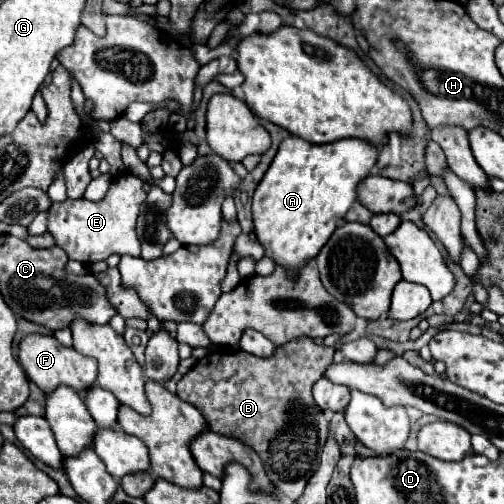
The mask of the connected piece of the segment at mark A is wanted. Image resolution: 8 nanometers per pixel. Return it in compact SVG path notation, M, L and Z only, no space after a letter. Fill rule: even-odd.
M293 134L287 136L279 144L279 150L269 170L265 172L263 180L259 182L253 194L255 234L257 234L259 244L263 244L265 248L265 254L271 256L279 266L285 266L291 276L309 258L315 258L317 252L333 234L333 230L337 228L339 220L343 220L347 210L353 206L353 202L357 202L357 188L377 166L377 156L379 156L379 148L359 138L343 138L339 142L317 146L317 144L309 144L307 140L299 136L293 136Z

